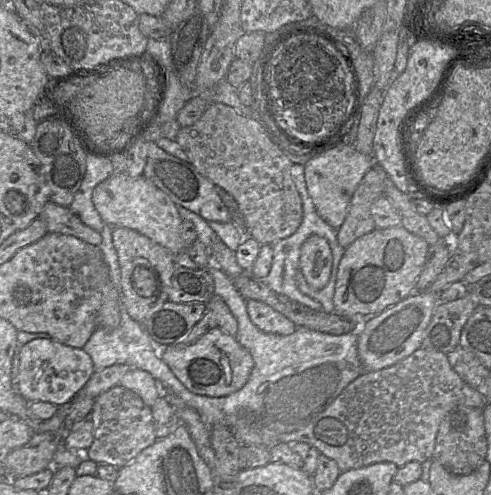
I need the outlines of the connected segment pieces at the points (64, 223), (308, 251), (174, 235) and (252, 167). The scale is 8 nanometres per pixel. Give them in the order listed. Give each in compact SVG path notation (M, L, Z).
M48 201L38 218L47 224L48 232L73 235L86 243L99 246L102 242L101 233L85 225L69 207Z
M314 234L301 245L299 269L312 288L320 290L327 285L332 263L332 251L325 238Z
M113 174L94 188L92 201L105 224L133 229L166 247L173 255L186 251L180 235L183 220L176 204L143 175Z
M210 103L198 121L191 126L180 127L175 141L189 157L189 163L213 184L233 196L248 233L259 244L271 244L297 231L303 219L303 209L290 172L294 163L269 139L263 126L254 118L239 114L231 106Z

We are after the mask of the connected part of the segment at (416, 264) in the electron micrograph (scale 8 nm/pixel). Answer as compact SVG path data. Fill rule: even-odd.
M402 225L385 229L375 229L357 238L349 245L340 261L334 294L334 313L359 320L359 324L366 318L376 316L389 307L404 300L416 291L418 278L424 268L429 244L421 237L409 232Z

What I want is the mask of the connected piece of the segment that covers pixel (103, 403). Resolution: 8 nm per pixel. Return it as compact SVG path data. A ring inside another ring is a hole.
M120 385L95 399L90 419L94 439L86 451L86 457L97 464L110 464L120 469L157 440L151 407L137 394Z

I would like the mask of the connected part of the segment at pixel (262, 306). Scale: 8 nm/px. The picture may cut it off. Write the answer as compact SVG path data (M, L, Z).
M248 299L246 308L252 323L265 333L286 336L293 334L297 329L294 322L263 302Z

